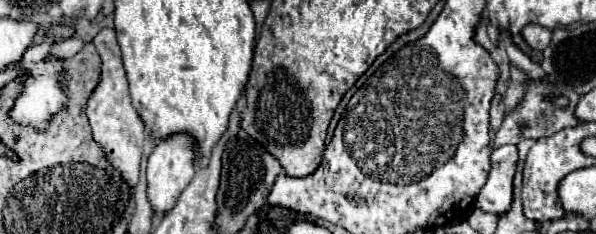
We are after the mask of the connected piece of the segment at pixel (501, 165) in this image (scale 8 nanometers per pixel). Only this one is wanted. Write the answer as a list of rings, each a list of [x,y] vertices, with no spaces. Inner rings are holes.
[[[502,145],[490,155],[492,169],[484,187],[478,191],[474,205],[486,213],[500,215],[510,209],[512,203],[512,179],[516,173],[518,151],[514,145]]]

